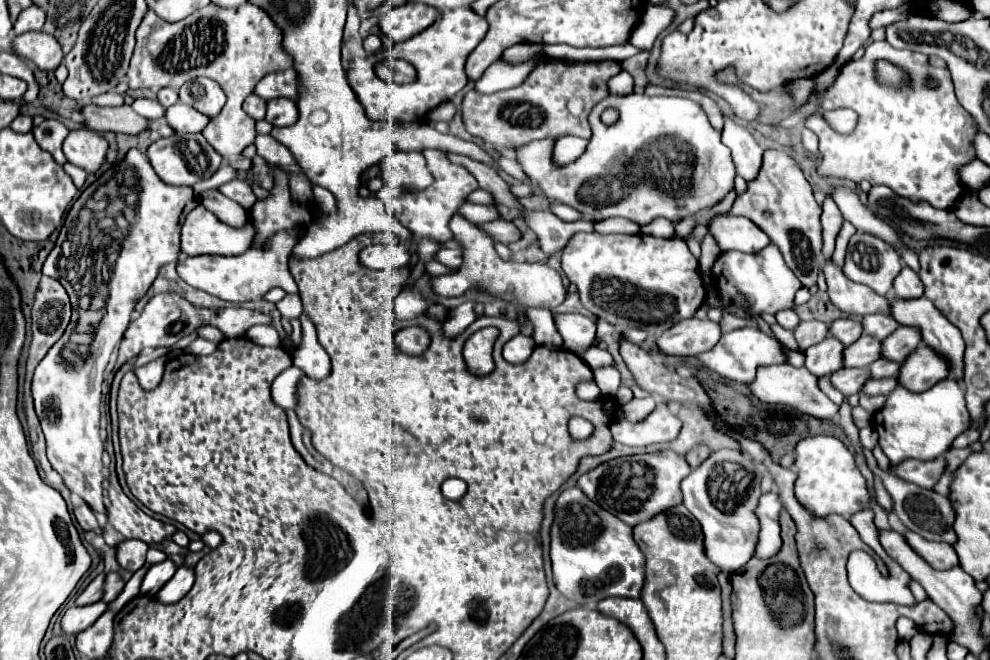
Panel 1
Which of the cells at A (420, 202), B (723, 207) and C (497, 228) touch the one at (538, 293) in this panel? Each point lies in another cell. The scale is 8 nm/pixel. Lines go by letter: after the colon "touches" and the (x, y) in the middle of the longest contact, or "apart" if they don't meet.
A: touches (450, 226)
B: apart
C: touches (486, 232)

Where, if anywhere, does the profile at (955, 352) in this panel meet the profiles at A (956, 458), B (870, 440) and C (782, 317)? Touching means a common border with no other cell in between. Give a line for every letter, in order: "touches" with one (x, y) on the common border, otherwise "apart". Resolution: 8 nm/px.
A: apart
B: apart
C: apart

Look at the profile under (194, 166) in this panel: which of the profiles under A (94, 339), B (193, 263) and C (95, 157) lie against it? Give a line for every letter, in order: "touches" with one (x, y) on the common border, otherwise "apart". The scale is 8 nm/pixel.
A: touches (159, 177)
B: apart
C: apart

